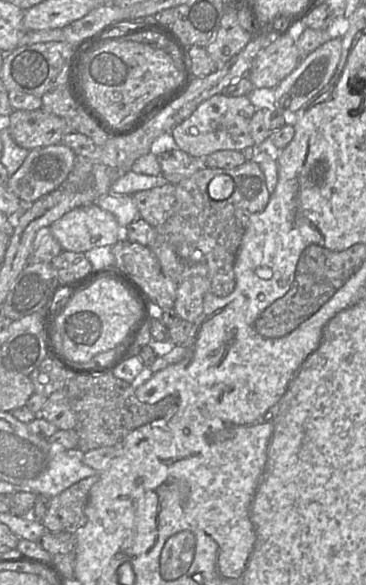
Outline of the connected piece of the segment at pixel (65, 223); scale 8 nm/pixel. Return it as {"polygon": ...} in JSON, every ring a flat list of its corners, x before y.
{"polygon":[[92,203,70,210,50,229,63,251,85,253,95,247,116,244,118,227,117,219,111,212]]}

